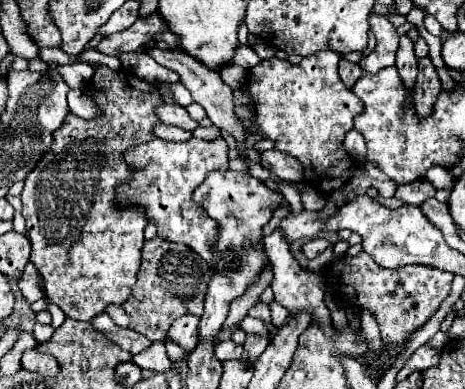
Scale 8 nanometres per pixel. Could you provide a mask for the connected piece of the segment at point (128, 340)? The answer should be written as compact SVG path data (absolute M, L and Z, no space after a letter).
M101 313L99 317L93 317L91 325L95 325L95 329L99 329L99 333L103 333L107 339L115 341L115 345L119 345L121 349L125 349L133 355L137 355L139 351L143 351L151 345L151 341L147 337L143 337L141 333L115 325L113 319L107 313Z

